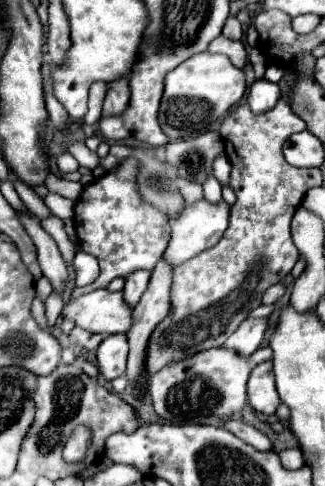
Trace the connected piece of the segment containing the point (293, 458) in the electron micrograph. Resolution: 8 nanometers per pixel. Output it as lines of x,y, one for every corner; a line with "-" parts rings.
300,448
282,450
278,456
280,456
282,466
288,468
288,470
294,470
294,468
302,468
304,466
304,458
302,458
302,450

